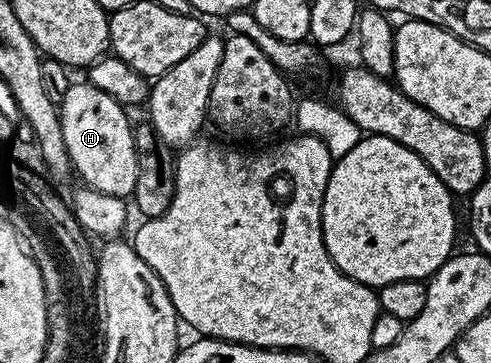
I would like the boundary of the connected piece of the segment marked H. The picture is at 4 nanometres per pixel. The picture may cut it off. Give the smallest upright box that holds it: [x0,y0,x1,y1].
[59,83,137,199]

